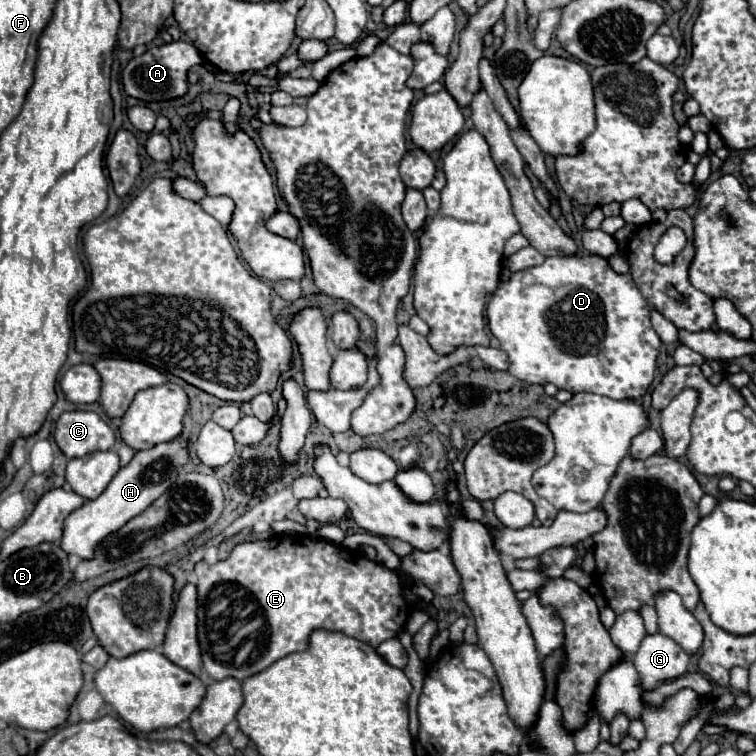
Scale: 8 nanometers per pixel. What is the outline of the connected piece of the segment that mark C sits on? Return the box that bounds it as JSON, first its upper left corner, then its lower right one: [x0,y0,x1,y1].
[54,411,116,459]

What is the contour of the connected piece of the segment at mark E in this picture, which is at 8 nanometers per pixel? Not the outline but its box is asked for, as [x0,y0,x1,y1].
[194,535,408,681]

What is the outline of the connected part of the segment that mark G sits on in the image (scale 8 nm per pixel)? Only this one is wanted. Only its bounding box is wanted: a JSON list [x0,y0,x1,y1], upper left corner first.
[632,633,690,689]

